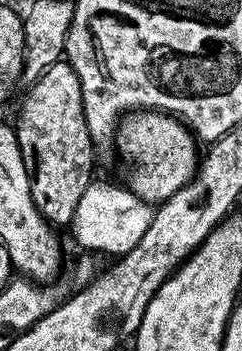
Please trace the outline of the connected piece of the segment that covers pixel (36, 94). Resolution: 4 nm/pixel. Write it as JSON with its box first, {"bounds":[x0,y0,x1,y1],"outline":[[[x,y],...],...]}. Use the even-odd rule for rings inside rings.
{"bounds":[18,59,96,225],"outline":[[[60,59],[44,74],[40,74],[38,80],[29,85],[30,93],[22,100],[22,109],[18,112],[18,145],[24,154],[24,166],[28,170],[28,178],[32,186],[32,202],[36,202],[36,210],[51,225],[69,225],[76,214],[76,206],[80,202],[80,197],[84,190],[88,190],[90,181],[95,179],[94,159],[96,153],[94,143],[90,137],[90,131],[84,118],[84,98],[82,97],[82,87],[80,78],[76,78],[76,70],[67,64],[65,59]]]}

